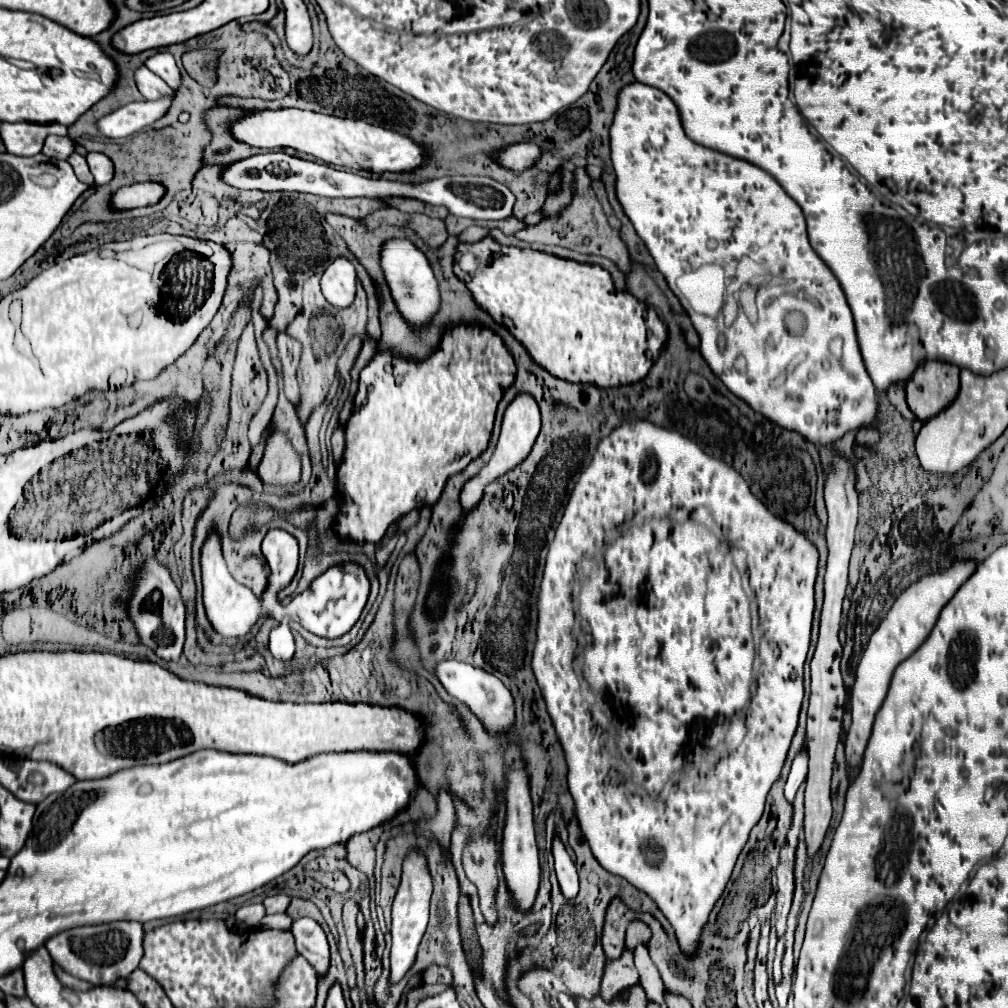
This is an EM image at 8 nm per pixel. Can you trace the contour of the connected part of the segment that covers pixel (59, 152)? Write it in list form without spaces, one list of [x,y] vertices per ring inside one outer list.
[[[50,136],[46,148],[48,150],[44,150],[44,154],[50,156],[50,158],[58,158],[58,160],[68,160],[74,154],[74,142],[68,136],[64,136],[64,138]]]

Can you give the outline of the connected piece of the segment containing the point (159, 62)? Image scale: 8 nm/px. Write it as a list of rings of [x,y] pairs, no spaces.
[[[168,52],[154,54],[152,58],[146,60],[146,68],[150,68],[154,74],[158,74],[162,80],[166,80],[168,86],[174,92],[180,90],[180,86],[182,86],[182,72],[176,66],[176,60],[174,60],[172,54],[168,54]]]

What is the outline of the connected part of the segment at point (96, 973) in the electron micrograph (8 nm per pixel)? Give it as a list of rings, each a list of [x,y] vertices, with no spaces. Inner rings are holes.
[[[110,922],[98,926],[78,926],[52,936],[44,946],[52,960],[68,974],[86,980],[94,986],[112,984],[118,978],[128,978],[140,964],[144,948],[144,926],[140,922]]]

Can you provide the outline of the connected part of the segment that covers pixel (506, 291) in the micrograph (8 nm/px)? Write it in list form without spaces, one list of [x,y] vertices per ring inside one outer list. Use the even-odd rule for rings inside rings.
[[[486,236],[476,244],[458,246],[456,276],[460,276],[460,280],[470,288],[480,308],[486,310],[498,324],[504,324],[526,346],[538,366],[568,382],[590,382],[600,388],[640,382],[648,376],[656,356],[660,356],[668,340],[668,328],[658,318],[654,308],[636,300],[636,296],[628,290],[618,292],[610,272],[594,264],[580,264],[576,260],[564,260],[536,250],[520,250],[514,246],[508,248]],[[464,252],[472,254],[472,274],[458,268],[458,258]]]

